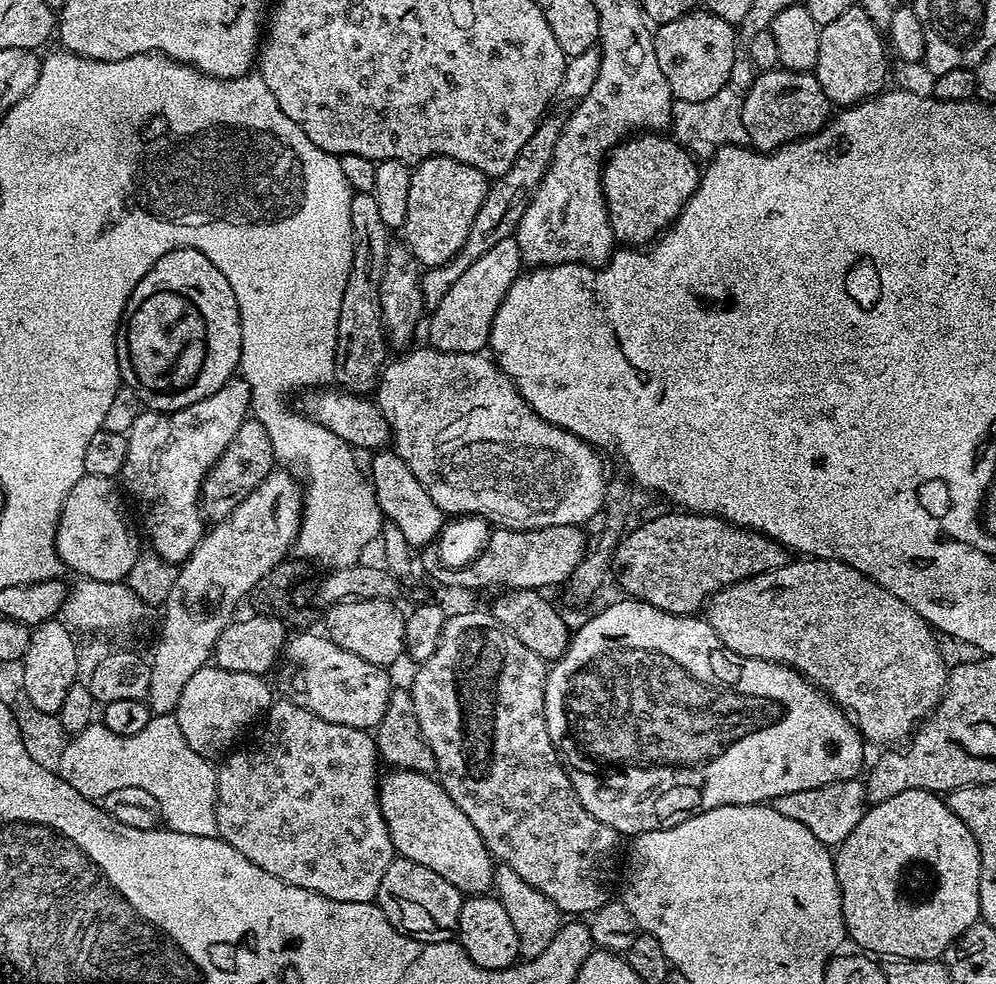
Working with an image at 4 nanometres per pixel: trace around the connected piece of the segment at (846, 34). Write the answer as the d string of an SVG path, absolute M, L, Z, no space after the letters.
M859 6L846 10L846 14L821 27L814 75L833 106L861 104L885 87L884 48L886 52L881 29L868 21L867 14Z

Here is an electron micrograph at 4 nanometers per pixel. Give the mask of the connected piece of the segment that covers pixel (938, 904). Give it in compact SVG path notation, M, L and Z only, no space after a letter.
M906 790L872 804L862 822L835 849L844 927L857 949L876 958L938 960L971 924L980 920L980 851L974 834L937 793Z

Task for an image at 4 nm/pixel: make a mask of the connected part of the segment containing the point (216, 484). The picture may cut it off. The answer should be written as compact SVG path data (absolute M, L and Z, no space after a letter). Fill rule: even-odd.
M258 418L244 420L242 426L238 426L238 434L234 434L234 438L230 442L228 449L222 454L222 458L204 476L204 485L200 491L200 502L205 517L212 522L225 520L229 511L236 508L238 502L242 498L246 498L246 494L250 494L250 490L258 487L274 471L276 463L277 458L272 449L270 434L266 430L264 423Z

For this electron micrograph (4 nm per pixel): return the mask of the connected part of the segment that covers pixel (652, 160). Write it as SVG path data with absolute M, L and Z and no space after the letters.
M636 134L631 138L625 139L612 149L610 155L605 159L602 169L602 179L604 181L604 201L608 203L608 220L612 223L612 231L615 239L624 246L647 246L657 239L666 229L676 220L676 215L686 206L688 199L694 194L694 190L700 184L701 169L696 168L696 164L692 161L692 156L687 152L689 150L683 143L677 142L675 139L667 140L664 134Z

